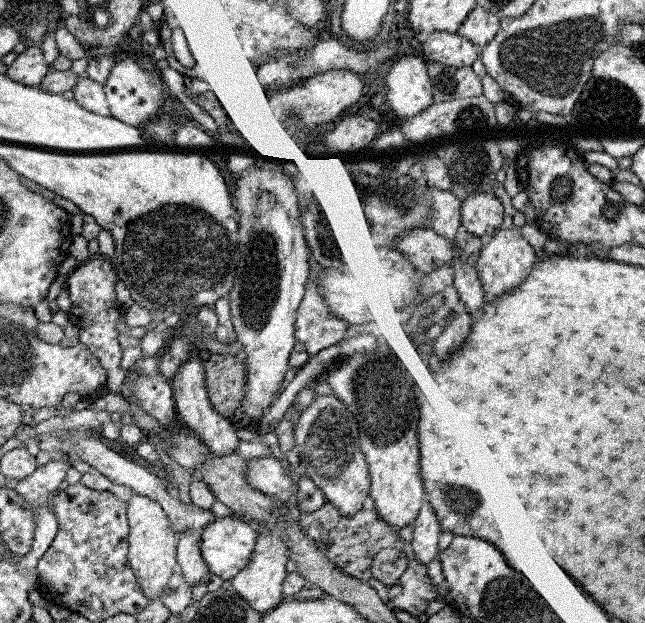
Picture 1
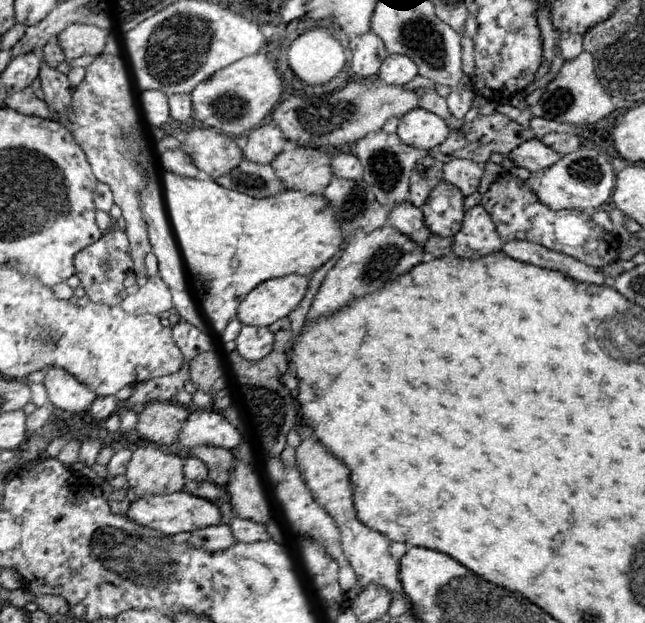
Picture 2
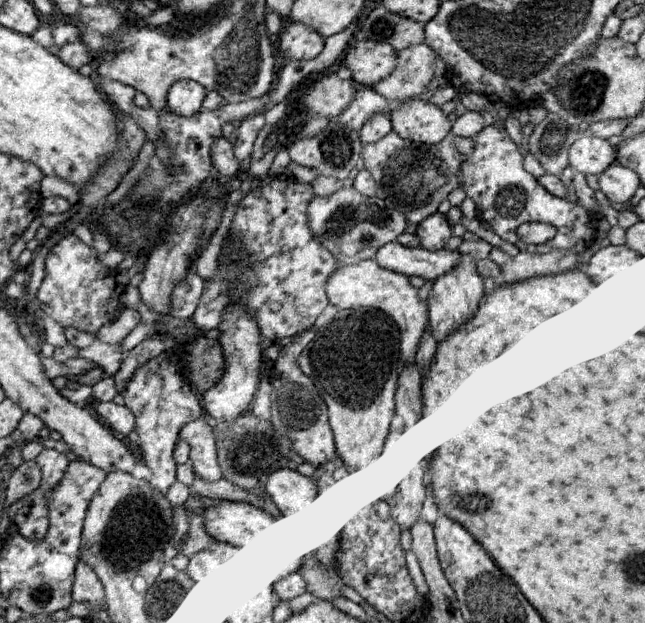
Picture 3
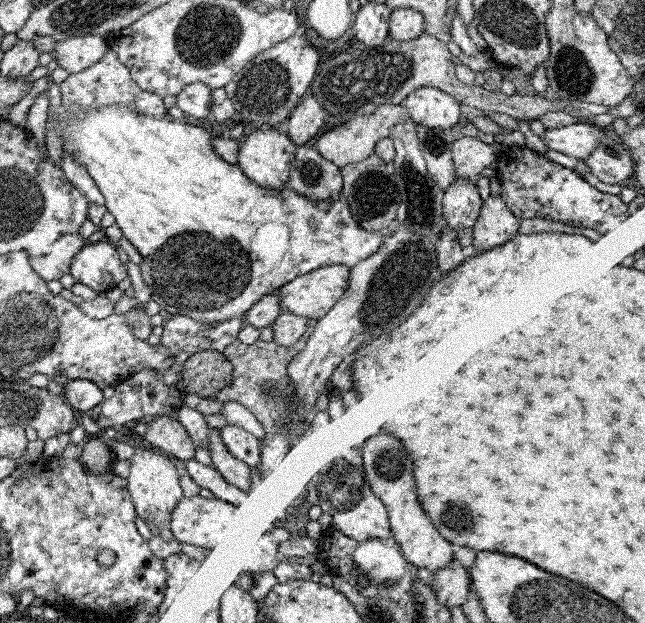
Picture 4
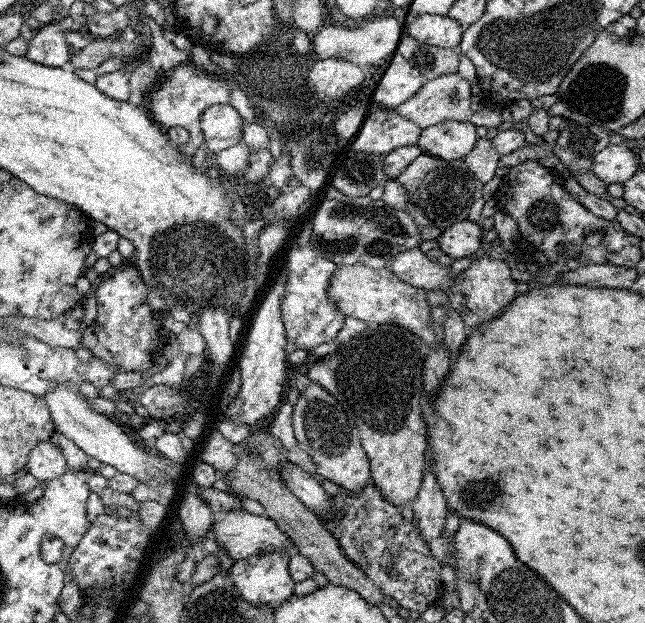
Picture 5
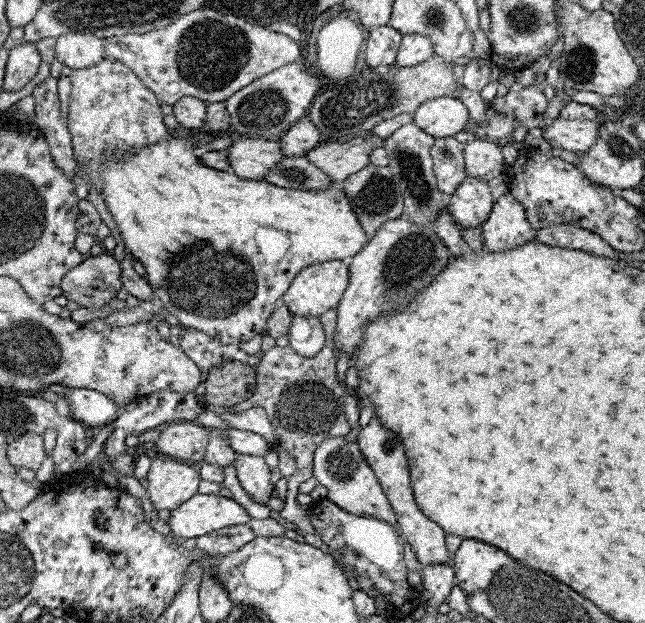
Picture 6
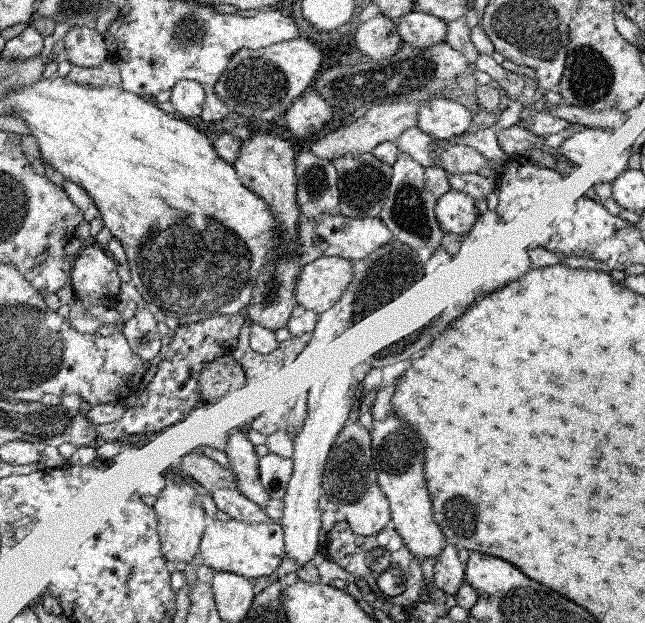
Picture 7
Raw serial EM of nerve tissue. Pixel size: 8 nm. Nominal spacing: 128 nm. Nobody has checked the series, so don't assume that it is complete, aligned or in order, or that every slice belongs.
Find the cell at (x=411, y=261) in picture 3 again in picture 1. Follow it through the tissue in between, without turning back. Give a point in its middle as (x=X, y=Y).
(x=425, y=249)

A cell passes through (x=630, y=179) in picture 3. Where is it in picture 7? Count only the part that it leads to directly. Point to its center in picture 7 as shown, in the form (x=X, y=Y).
(x=632, y=190)

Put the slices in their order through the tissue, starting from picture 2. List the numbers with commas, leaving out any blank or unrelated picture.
2, 6, 4, 7, 1, 5, 3

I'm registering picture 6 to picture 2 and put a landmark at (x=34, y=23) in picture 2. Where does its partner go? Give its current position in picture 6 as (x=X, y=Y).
(x=27, y=26)

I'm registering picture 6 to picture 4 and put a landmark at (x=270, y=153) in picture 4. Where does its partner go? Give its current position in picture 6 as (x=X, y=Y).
(x=267, y=163)

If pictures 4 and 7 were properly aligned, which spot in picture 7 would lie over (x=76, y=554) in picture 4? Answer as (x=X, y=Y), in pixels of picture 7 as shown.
(x=99, y=577)

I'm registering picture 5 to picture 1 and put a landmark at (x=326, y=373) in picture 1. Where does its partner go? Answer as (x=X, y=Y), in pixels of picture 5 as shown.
(x=319, y=372)

